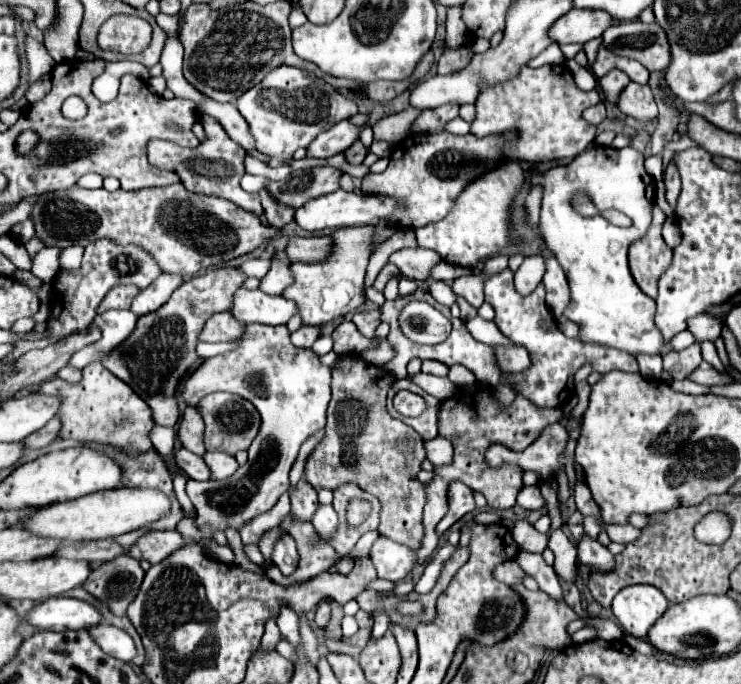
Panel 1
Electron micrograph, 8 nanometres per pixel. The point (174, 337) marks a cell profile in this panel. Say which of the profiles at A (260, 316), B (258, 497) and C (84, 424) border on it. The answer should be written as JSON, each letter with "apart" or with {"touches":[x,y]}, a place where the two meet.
{"A":{"touches":[233,297]},"B":{"touches":[190,374]},"C":{"touches":[132,389]}}

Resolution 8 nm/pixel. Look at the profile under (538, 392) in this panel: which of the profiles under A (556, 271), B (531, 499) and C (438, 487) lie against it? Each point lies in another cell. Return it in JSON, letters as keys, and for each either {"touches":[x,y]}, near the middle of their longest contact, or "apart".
{"A":{"touches":[545,302]},"B":"apart","C":{"touches":[536,404]}}

